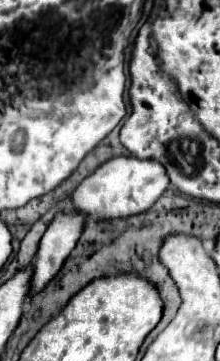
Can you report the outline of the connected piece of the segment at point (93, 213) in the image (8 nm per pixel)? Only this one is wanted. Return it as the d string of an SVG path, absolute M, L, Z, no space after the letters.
M119 156L101 164L89 178L85 178L71 196L71 206L79 214L91 216L97 222L129 218L141 212L147 212L159 196L167 190L169 178L165 176L165 168L159 162L139 160L133 156Z

